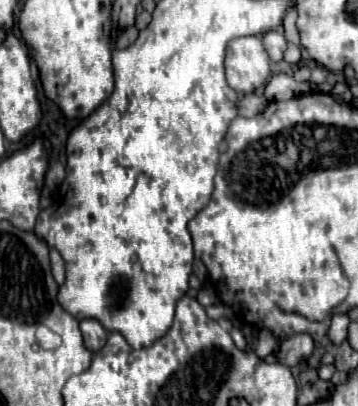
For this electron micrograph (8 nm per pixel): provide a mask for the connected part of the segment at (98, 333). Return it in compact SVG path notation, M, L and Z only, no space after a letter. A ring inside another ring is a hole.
M85 318L79 322L81 326L81 334L83 334L83 340L85 340L85 346L91 350L91 352L97 352L105 346L107 342L107 330L93 318Z

